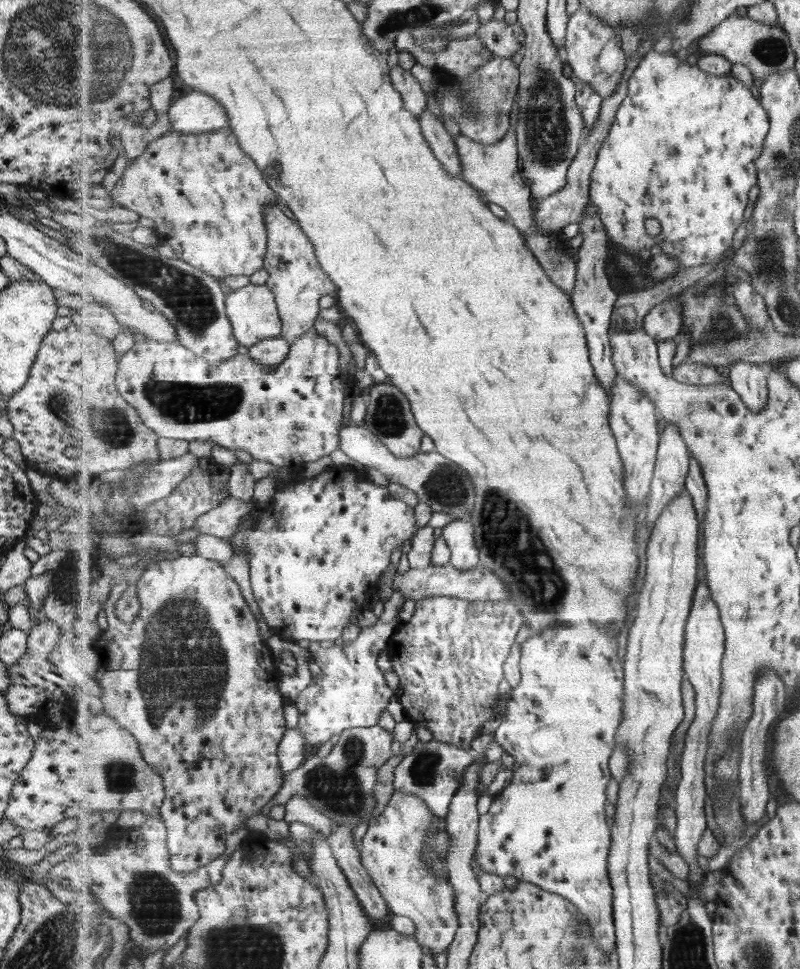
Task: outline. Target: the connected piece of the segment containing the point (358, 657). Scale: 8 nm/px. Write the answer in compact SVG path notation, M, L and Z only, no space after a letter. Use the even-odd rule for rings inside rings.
M394 592L388 600L384 601L384 612L379 616L375 627L363 628L357 641L345 643L345 650L349 654L349 666L331 666L323 668L321 672L313 672L312 676L321 676L321 690L311 690L311 684L301 691L294 702L299 712L297 726L301 727L306 744L321 746L327 740L335 741L345 731L359 727L372 727L379 725L381 715L387 710L391 698L396 697L396 692L391 692L387 686L383 670L377 666L377 658L381 650L388 648L389 638L394 636L401 622L397 620L401 608L405 606L406 596L403 593ZM331 678L335 680L335 686L341 686L341 690L349 692L331 692Z

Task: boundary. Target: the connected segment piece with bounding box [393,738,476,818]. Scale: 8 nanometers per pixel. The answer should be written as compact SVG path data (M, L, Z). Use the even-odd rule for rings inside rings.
M418 741L414 749L402 760L394 770L394 790L413 794L426 801L430 809L439 817L446 818L450 814L450 806L455 793L462 786L466 768L475 764L476 755L467 749L454 744L437 741Z

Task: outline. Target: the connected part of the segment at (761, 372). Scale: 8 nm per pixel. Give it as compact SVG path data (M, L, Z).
M737 361L729 373L732 387L755 413L763 412L769 402L767 375L768 371L761 365L747 361Z

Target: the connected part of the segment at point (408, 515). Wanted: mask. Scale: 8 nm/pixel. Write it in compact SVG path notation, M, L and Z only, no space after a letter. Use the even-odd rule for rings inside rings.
M353 470L341 472L322 472L320 475L304 478L304 481L296 484L292 482L284 483L277 494L274 496L273 502L266 504L263 508L260 517L256 521L252 521L245 516L240 522L238 531L229 540L234 548L234 552L244 552L248 554L250 564L250 579L252 582L252 589L254 590L254 597L260 607L262 616L266 619L267 626L272 630L279 628L283 640L289 642L297 642L301 640L309 640L321 645L331 644L337 638L343 637L343 632L349 625L351 625L351 618L353 612L360 611L367 607L367 602L371 595L377 594L377 584L383 580L383 574L391 564L391 556L397 548L412 540L420 528L416 528L417 516L415 510L409 506L407 502L395 498L391 490L381 485L373 484L373 482L366 482L355 478Z

